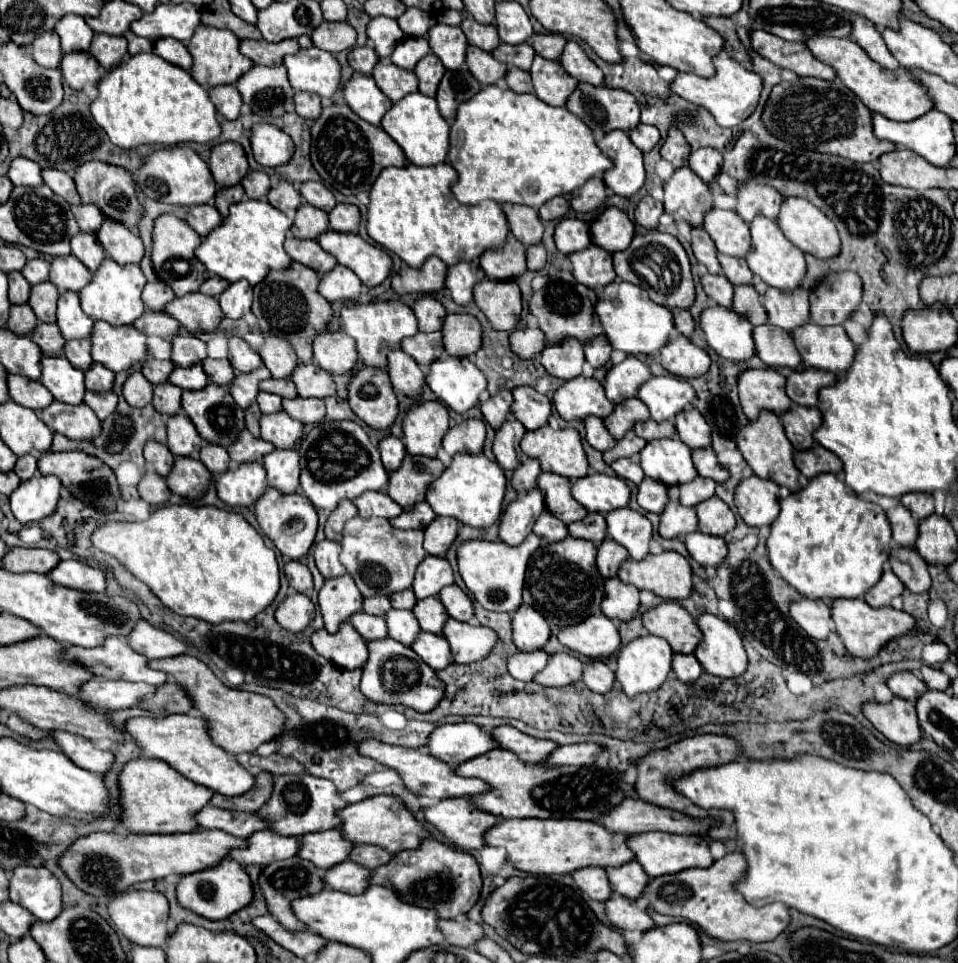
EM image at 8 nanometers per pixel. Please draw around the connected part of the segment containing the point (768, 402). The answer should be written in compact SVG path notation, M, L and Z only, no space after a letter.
M772 368L742 372L738 376L738 392L748 420L756 420L762 410L782 414L792 406L786 394L786 378Z

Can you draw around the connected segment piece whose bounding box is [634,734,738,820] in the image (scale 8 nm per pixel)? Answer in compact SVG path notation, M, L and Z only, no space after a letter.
M700 734L700 736L692 736L692 738L684 738L680 742L670 744L668 748L662 750L654 750L648 752L646 756L642 756L636 762L636 770L638 770L638 778L636 778L636 794L650 804L662 806L662 808L670 808L682 814L688 814L692 818L712 818L710 810L698 808L696 804L692 804L688 798L684 798L682 794L674 792L670 782L674 778L678 778L680 774L686 774L686 770L694 770L696 768L696 760L708 760L708 766L716 766L716 764L726 764L738 758L738 746L734 744L734 740L730 740L728 736L714 736L714 734Z

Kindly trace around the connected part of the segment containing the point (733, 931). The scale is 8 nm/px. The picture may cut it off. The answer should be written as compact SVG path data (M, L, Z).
M730 852L708 868L690 868L678 874L650 878L640 898L648 902L648 906L656 912L666 916L680 916L686 922L700 926L708 936L716 940L774 940L790 922L788 908L782 904L770 904L764 908L750 906L742 894L732 888L734 880L742 878L742 872L746 872L746 860L740 852Z

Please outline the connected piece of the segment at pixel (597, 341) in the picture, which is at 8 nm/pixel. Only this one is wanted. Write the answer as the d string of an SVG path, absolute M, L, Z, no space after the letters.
M602 334L602 336L594 338L594 340L590 340L588 344L584 344L584 352L586 352L586 360L590 362L590 366L602 368L606 362L610 362L612 346L610 346L608 338Z

